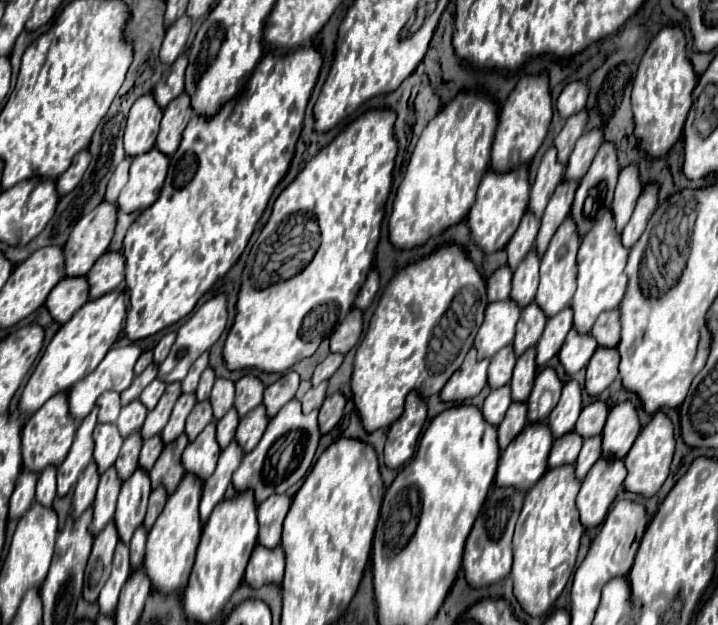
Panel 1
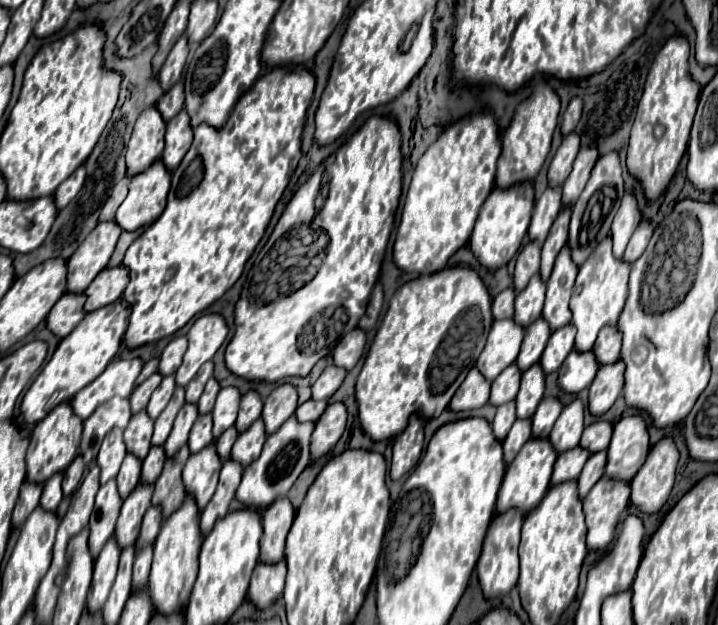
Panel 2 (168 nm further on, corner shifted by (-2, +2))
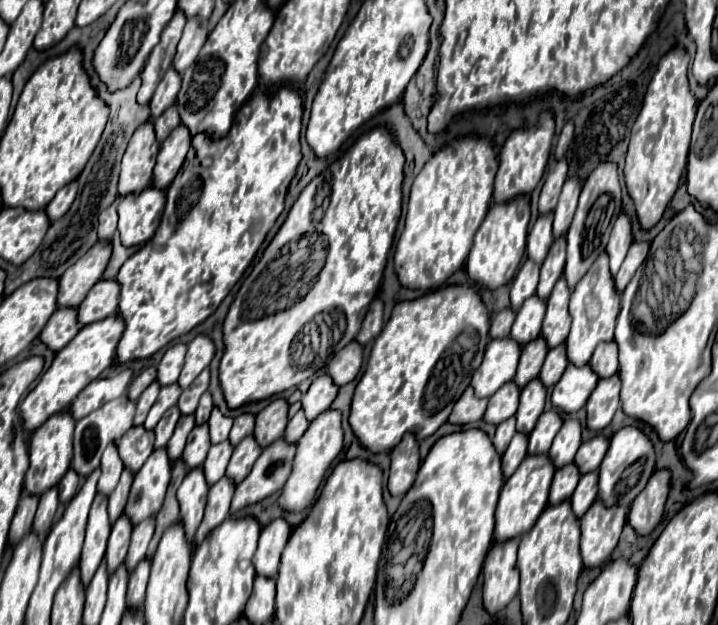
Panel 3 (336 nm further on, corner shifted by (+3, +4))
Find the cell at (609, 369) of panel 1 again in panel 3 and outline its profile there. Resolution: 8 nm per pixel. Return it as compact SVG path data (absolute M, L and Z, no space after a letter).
M619 375L609 379L601 379L591 393L585 409L587 409L587 427L595 433L601 433L613 419L615 411L619 409L619 389L621 381Z

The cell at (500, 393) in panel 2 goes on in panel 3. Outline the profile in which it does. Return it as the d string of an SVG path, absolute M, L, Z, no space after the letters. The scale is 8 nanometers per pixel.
M505 383L493 397L489 397L489 407L485 411L485 423L497 425L513 417L519 407L519 389L515 383Z

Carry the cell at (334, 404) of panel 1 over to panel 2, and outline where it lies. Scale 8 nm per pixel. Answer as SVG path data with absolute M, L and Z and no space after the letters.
M330 403L322 417L316 421L316 429L312 433L312 459L326 455L336 441L342 437L346 427L346 405L344 403Z

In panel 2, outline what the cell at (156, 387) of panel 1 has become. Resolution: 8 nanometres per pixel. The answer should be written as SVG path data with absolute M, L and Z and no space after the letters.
M174 375L164 377L162 383L158 385L158 389L154 389L154 393L152 393L150 401L148 401L148 407L146 407L146 411L148 411L148 415L150 415L152 419L156 419L156 417L160 415L160 411L162 411L162 409L166 407L166 403L170 401L172 393L174 393Z

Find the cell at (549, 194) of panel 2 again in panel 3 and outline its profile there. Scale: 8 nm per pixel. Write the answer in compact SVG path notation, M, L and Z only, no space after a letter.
M553 215L539 217L537 223L533 225L529 237L527 237L527 255L533 259L537 265L545 261L545 255L549 253L549 247L553 243L553 233L551 233L551 221Z

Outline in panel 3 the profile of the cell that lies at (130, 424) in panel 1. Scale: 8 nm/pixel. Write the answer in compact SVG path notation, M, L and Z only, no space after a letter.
M133 427L123 435L119 443L119 457L129 471L137 473L143 467L147 457L153 453L153 439L153 431L145 431L143 427Z

